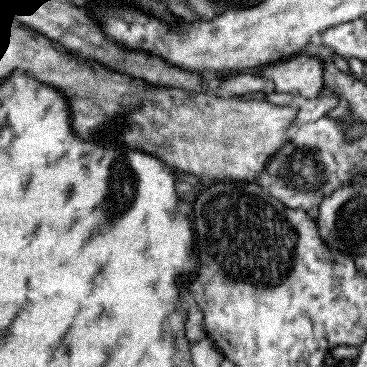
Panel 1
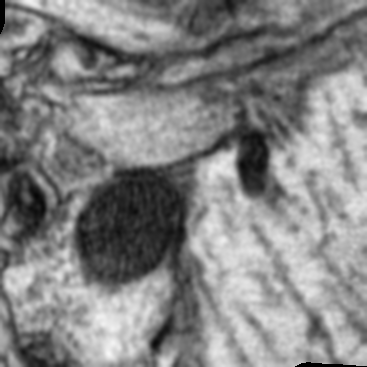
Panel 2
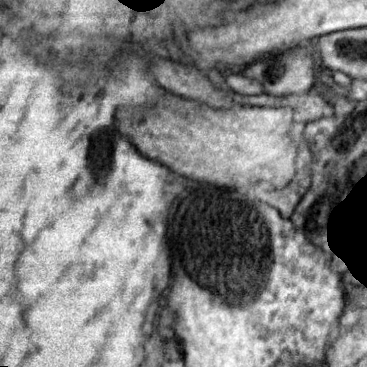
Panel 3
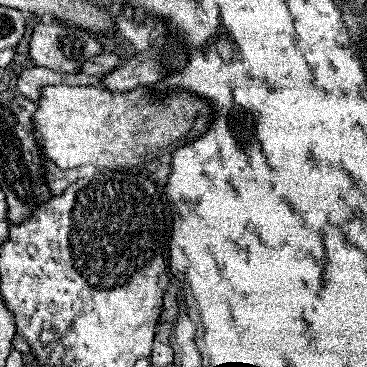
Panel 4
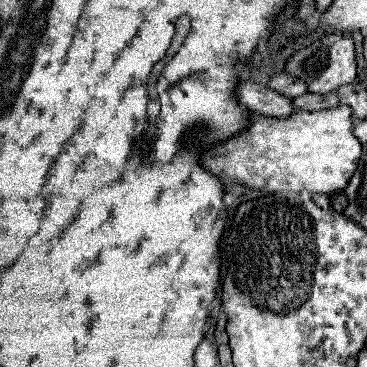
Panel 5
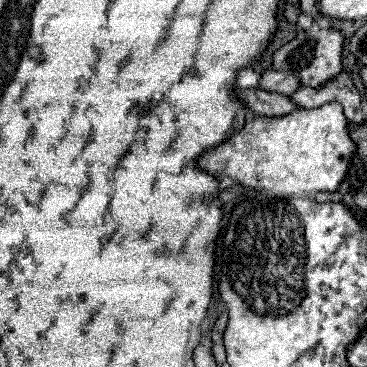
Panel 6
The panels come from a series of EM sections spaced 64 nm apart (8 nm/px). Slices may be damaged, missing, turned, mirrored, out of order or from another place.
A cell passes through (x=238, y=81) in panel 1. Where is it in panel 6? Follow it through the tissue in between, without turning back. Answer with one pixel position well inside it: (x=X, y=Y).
(x=274, y=81)

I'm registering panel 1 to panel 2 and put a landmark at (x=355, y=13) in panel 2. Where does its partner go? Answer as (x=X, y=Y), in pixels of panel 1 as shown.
(x=24, y=24)

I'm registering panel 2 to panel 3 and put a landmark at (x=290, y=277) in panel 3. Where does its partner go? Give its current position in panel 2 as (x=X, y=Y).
(x=53, y=259)

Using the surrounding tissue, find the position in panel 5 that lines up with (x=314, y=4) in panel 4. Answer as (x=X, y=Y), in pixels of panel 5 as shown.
(x=68, y=28)

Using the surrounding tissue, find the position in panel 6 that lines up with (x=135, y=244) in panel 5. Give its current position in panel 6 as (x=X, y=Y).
(x=125, y=247)

